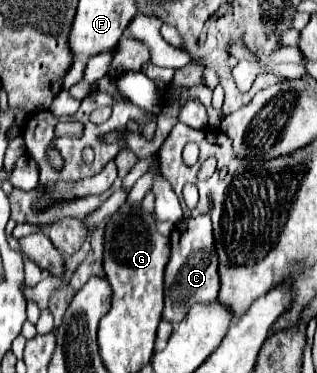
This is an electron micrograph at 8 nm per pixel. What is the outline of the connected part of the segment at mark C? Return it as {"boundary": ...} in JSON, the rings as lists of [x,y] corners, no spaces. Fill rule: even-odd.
{"boundary":[[[198,215],[190,219],[182,219],[176,223],[170,235],[172,255],[166,267],[166,285],[164,285],[164,313],[162,317],[172,325],[178,325],[180,319],[190,311],[194,303],[212,303],[218,299],[220,291],[220,275],[218,275],[218,259],[214,251],[212,223],[208,215]]]}

